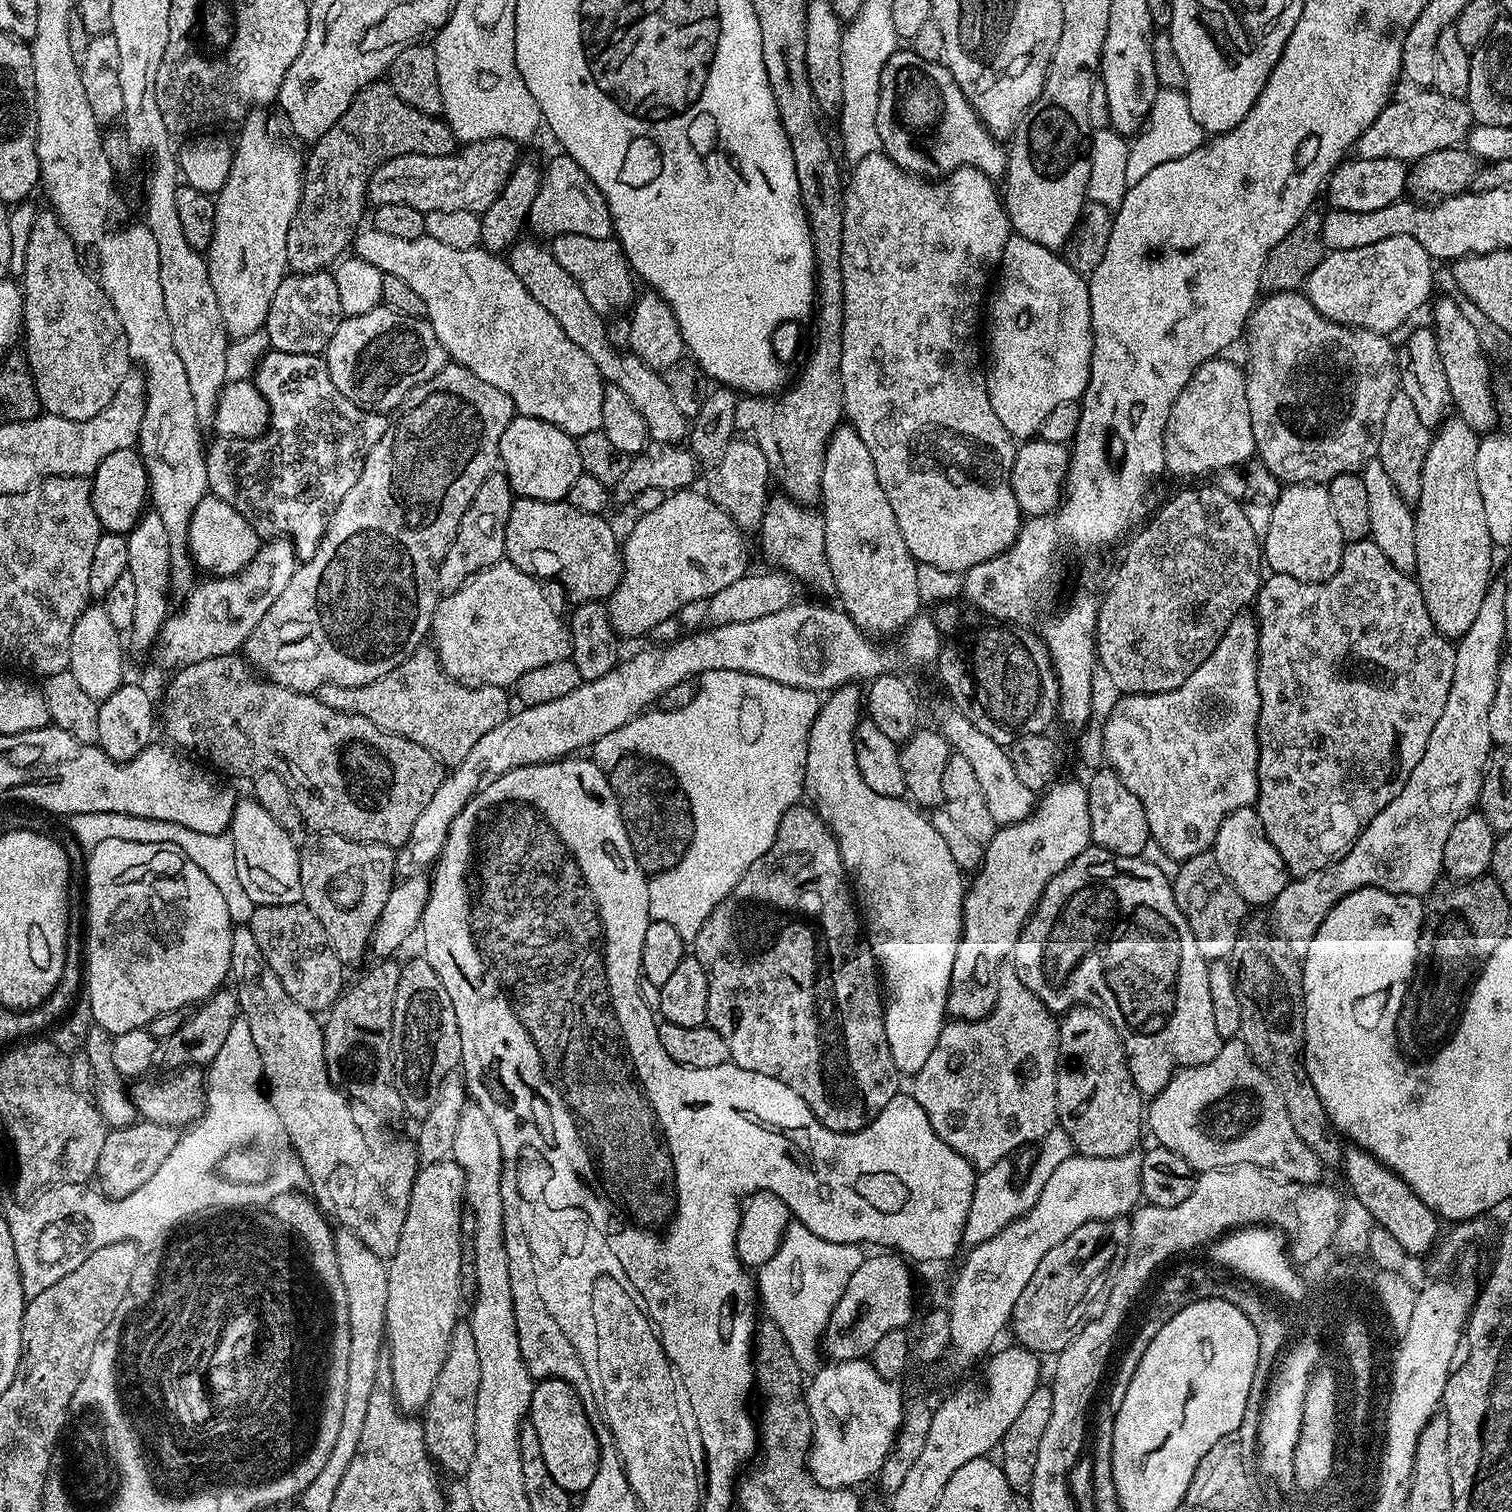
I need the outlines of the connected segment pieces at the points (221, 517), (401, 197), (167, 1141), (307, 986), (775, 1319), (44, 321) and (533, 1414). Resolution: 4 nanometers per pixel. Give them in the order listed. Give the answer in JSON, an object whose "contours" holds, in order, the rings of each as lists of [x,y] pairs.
{"contours":[[[[211,494],[204,496],[202,502],[194,510],[190,518],[188,531],[188,550],[192,554],[192,562],[201,573],[213,577],[234,576],[241,572],[258,554],[262,537],[250,526],[245,516],[240,516],[230,502],[222,502],[222,498]]],[[[499,136],[463,145],[445,156],[406,154],[387,160],[374,170],[368,183],[369,201],[376,206],[402,202],[402,206],[414,206],[414,210],[425,214],[434,210],[470,210],[482,214],[498,198],[516,168],[516,148],[517,141]]],[[[141,1119],[125,1128],[111,1129],[106,1143],[102,1145],[102,1155],[98,1157],[98,1166],[96,1167],[95,1179],[100,1180],[99,1191],[103,1192],[109,1200],[121,1200],[126,1198],[126,1194],[134,1194],[134,1190],[138,1190],[138,1186],[143,1186],[157,1172],[158,1166],[162,1166],[163,1160],[170,1155],[170,1150],[174,1150],[179,1137],[180,1132],[177,1129],[155,1124],[146,1119]]],[[[304,903],[282,906],[261,904],[254,910],[246,927],[258,941],[262,958],[266,958],[270,970],[278,974],[278,982],[282,982],[286,994],[290,994],[298,1006],[313,1014],[324,1014],[340,999],[346,988],[345,965],[341,964],[338,954],[332,949],[322,922],[314,918]]],[[[792,1222],[784,1232],[784,1238],[774,1258],[760,1265],[758,1269],[759,1303],[763,1311],[764,1308],[768,1311],[767,1317],[771,1323],[777,1324],[782,1330],[782,1336],[786,1338],[786,1344],[790,1346],[792,1357],[798,1362],[801,1372],[812,1374],[821,1367],[822,1341],[826,1326],[830,1322],[830,1314],[834,1314],[834,1306],[838,1306],[838,1298],[842,1298],[842,1290],[846,1290],[851,1276],[854,1275],[854,1270],[858,1270],[864,1258],[865,1253],[861,1245],[842,1244],[839,1240],[818,1238],[818,1234],[806,1230],[806,1226]]],[[[40,210],[30,230],[26,245],[25,272],[22,277],[24,293],[23,343],[28,343],[27,367],[36,383],[36,393],[40,399],[41,409],[47,415],[61,416],[67,420],[85,420],[94,418],[118,394],[122,378],[133,371],[134,361],[128,353],[126,330],[118,322],[118,314],[105,294],[104,288],[95,275],[92,276],[80,265],[78,245],[60,223],[55,212]]],[[[564,1380],[539,1381],[533,1387],[528,1411],[534,1434],[538,1434],[538,1442],[542,1446],[546,1470],[550,1470],[550,1478],[554,1478],[554,1482],[558,1482],[558,1486],[569,1494],[584,1493],[590,1482],[594,1482],[594,1474],[598,1474],[600,1447],[576,1391]]]]}

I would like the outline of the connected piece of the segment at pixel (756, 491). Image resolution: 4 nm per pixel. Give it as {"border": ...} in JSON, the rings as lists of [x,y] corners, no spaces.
{"border":[[[736,438],[732,441],[726,454],[722,456],[720,464],[715,465],[712,481],[706,487],[706,494],[714,503],[726,510],[730,518],[745,533],[755,533],[760,527],[764,511],[768,505],[770,489],[768,489],[768,480],[770,484],[770,473],[766,454],[751,438]]]}

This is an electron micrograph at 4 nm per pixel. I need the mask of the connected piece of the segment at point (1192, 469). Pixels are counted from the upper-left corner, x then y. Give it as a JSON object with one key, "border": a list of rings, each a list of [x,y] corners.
{"border":[[[1208,359],[1202,366],[1198,366],[1197,374],[1186,382],[1182,394],[1178,394],[1178,402],[1170,410],[1170,418],[1166,422],[1164,431],[1164,466],[1169,473],[1173,472],[1176,476],[1208,476],[1225,472],[1227,468],[1239,468],[1251,461],[1256,456],[1256,443],[1254,442],[1254,430],[1250,426],[1250,406],[1246,402],[1246,378],[1244,377],[1245,369],[1240,368],[1234,362],[1235,359],[1210,360]]]}

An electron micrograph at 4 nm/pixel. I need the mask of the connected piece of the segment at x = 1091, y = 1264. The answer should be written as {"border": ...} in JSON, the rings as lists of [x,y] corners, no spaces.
{"border":[[[1127,1219],[1095,1220],[1078,1226],[1078,1230],[1070,1234],[1070,1238],[1065,1238],[1064,1241],[1058,1242],[1058,1246],[1054,1246],[1054,1250],[1049,1250],[1046,1258],[1038,1262],[1038,1270],[1034,1270],[1030,1282],[1026,1282],[1026,1290],[1022,1290],[1012,1311],[1010,1332],[1016,1335],[1015,1343],[1037,1354],[1045,1354],[1044,1352],[1059,1354],[1062,1350],[1066,1350],[1066,1346],[1070,1346],[1072,1339],[1091,1320],[1098,1318],[1102,1307],[1102,1293],[1106,1288],[1106,1284],[1103,1284],[1100,1279],[1103,1278],[1104,1271],[1112,1263],[1115,1265],[1118,1257],[1127,1249],[1128,1237],[1131,1234],[1132,1226]]]}

